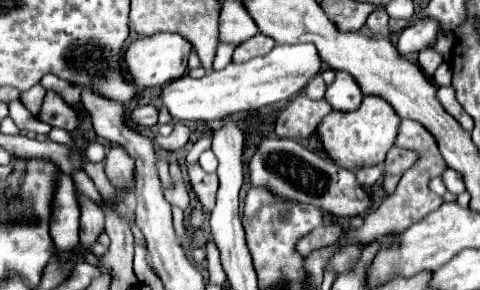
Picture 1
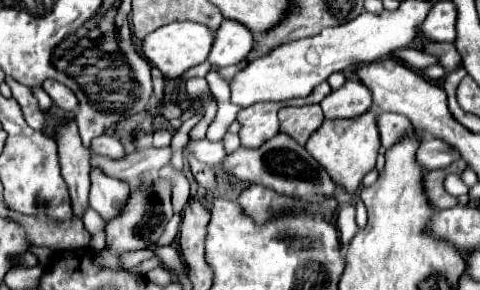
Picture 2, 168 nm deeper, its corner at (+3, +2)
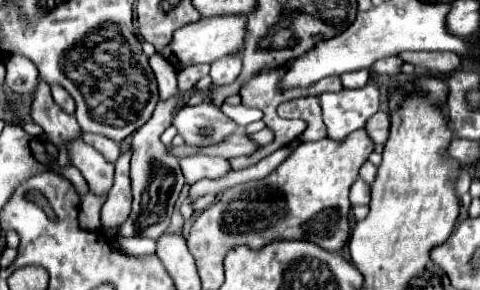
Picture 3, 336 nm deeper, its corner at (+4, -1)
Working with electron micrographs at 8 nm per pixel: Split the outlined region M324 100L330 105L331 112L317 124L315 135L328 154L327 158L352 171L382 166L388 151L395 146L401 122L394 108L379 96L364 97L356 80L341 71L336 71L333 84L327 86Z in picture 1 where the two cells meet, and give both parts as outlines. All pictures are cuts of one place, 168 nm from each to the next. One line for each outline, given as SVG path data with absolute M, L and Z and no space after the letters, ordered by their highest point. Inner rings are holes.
M336 71L333 84L327 86L324 100L330 105L331 111L353 112L361 106L364 98L352 76L347 72Z
M366 96L356 111L331 111L317 124L316 133L327 158L347 170L357 171L366 167L382 166L386 155L395 146L401 119L388 102L379 96Z

